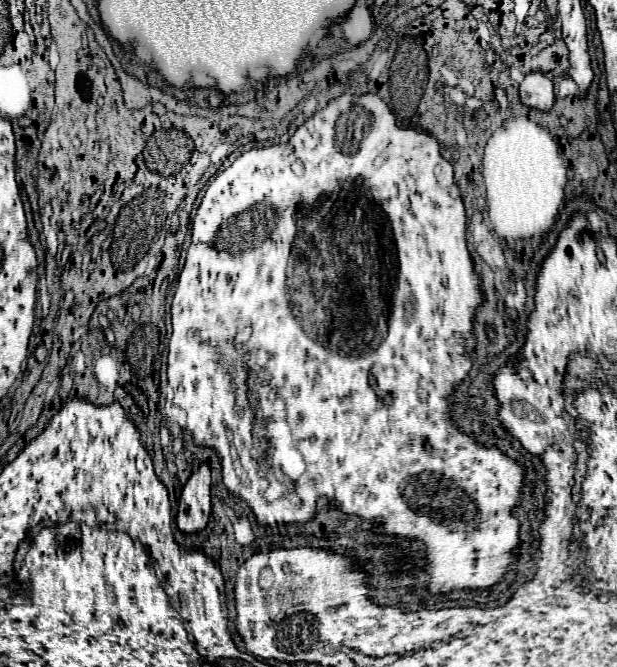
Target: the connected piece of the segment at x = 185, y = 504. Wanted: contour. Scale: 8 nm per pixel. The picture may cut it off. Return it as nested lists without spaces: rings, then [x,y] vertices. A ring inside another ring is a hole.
[[[201,465],[197,473],[185,483],[179,507],[177,507],[177,527],[181,533],[199,533],[207,527],[211,515],[211,471],[209,465]]]

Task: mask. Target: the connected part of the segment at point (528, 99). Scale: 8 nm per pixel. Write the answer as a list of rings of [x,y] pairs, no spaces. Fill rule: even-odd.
[[[527,73],[519,85],[519,99],[531,109],[549,111],[555,99],[551,79],[547,79],[543,73]]]

